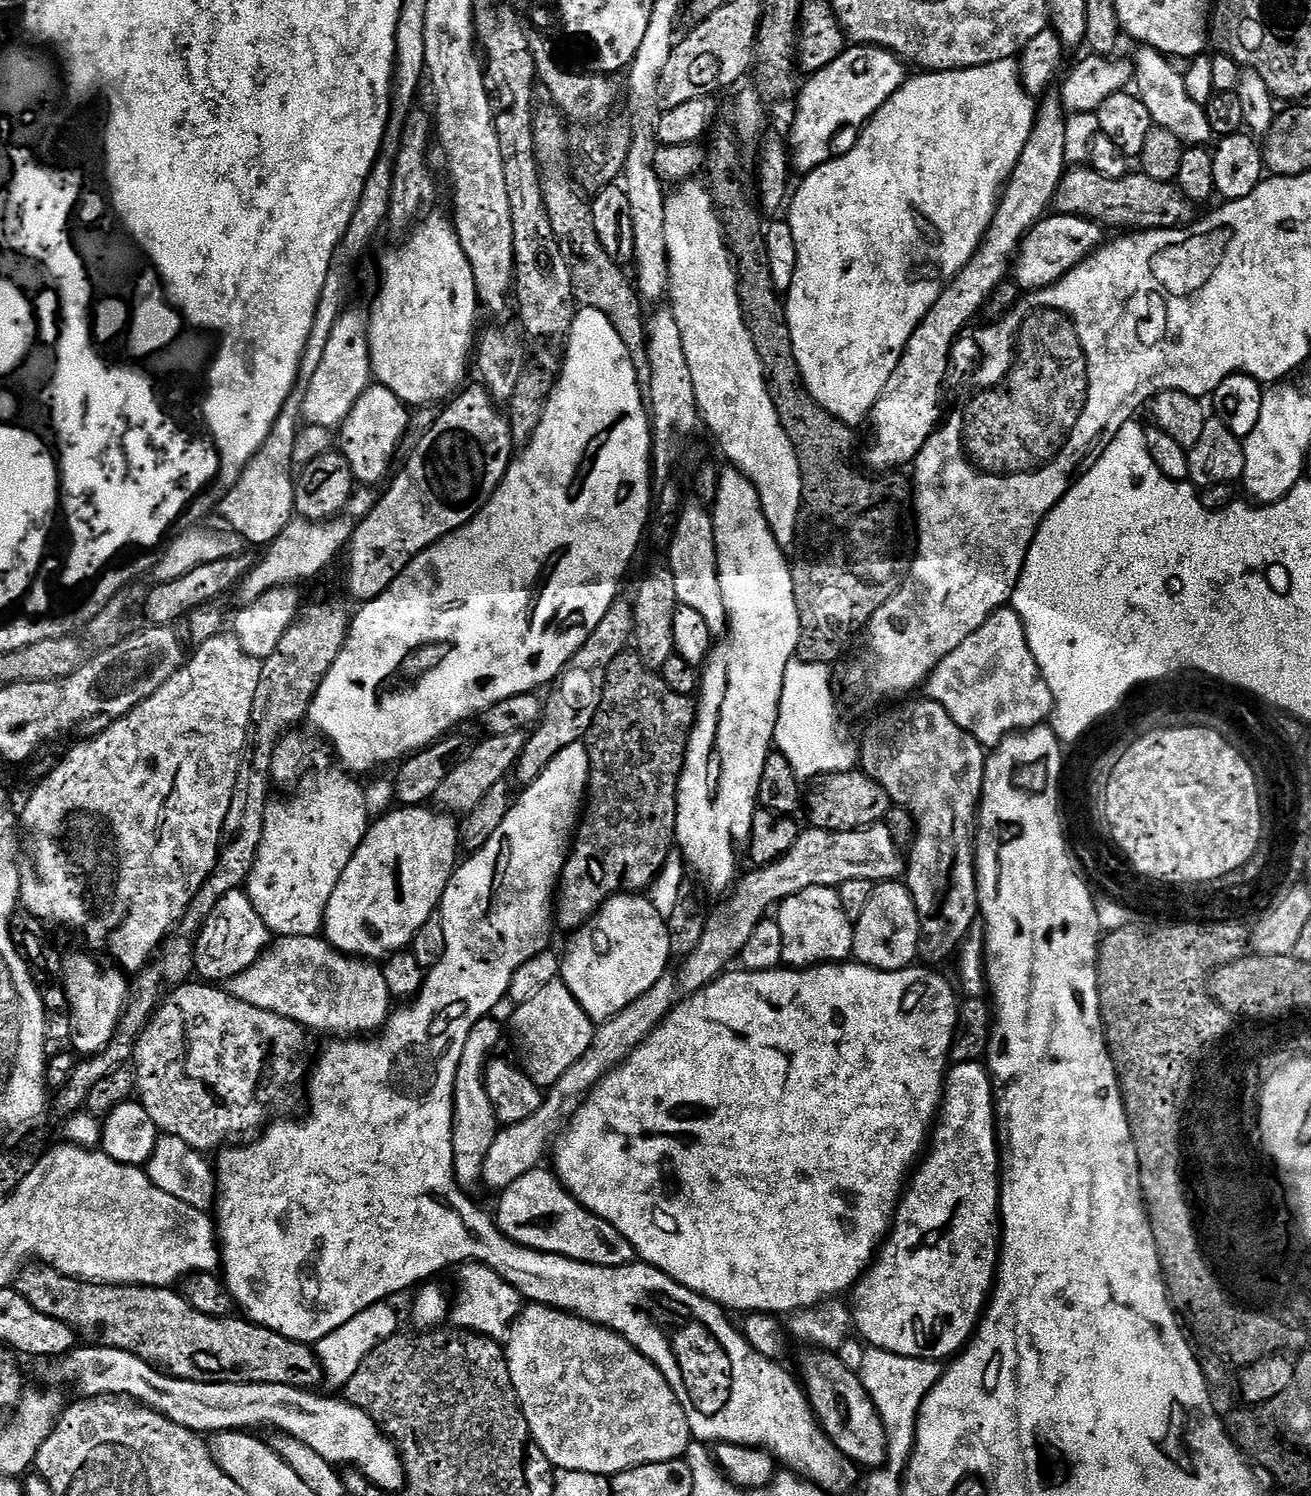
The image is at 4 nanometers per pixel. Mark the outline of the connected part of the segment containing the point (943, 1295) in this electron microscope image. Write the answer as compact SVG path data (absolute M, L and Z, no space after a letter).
M953 1063L946 1073L944 1099L926 1155L911 1173L878 1255L850 1293L855 1331L860 1331L871 1347L937 1362L964 1351L976 1334L976 1325L996 1283L1002 1243L1001 1183L1002 1148L998 1143L992 1078L983 1063Z

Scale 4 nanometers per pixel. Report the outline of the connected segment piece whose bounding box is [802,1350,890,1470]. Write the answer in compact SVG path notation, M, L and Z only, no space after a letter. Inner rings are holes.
M816 1350L804 1360L802 1384L809 1404L824 1433L837 1450L848 1457L853 1465L865 1464L868 1470L879 1468L888 1458L889 1435L886 1420L880 1415L868 1392L860 1387L860 1377L828 1350Z

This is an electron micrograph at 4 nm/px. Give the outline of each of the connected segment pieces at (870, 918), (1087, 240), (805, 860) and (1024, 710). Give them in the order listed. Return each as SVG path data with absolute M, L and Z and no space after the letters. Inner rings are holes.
M900 882L896 886L896 900L873 898L866 906L862 918L854 922L852 930L855 959L873 968L883 968L885 972L909 967L920 951L920 915L916 903L908 892L907 883Z
M1067 214L1045 216L1036 223L1035 228L1024 237L1024 243L1020 245L1018 259L1014 264L1014 276L1017 276L1015 279L1024 288L1028 287L1028 290L1051 287L1054 282L1058 282L1067 272L1077 268L1087 256L1091 256L1101 244L1105 243L1104 232L1105 229L1101 225L1082 216Z
M884 822L871 824L868 828L855 828L852 832L831 832L826 828L812 826L809 827L809 832L808 829L801 831L785 856L756 870L760 872L745 871L738 880L740 897L725 912L720 912L707 921L699 948L683 961L684 976L665 975L664 979L646 990L646 994L630 1002L630 1006L626 1006L618 1015L603 1021L593 1031L592 1044L584 1057L574 1062L574 1066L570 1066L570 1070L566 1070L566 1074L562 1074L562 1078L558 1078L558 1082L547 1089L541 1108L520 1124L509 1124L499 1129L494 1144L486 1155L483 1183L503 1190L518 1182L518 1178L522 1178L527 1172L537 1171L543 1165L540 1163L543 1162L544 1155L547 1152L549 1155L550 1149L555 1145L566 1122L575 1116L584 1097L591 1092L592 1085L601 1076L611 1072L625 1056L630 1055L681 1000L716 979L731 965L730 960L736 960L741 955L752 932L757 931L756 919L763 914L764 904L771 900L785 900L787 896L793 896L807 888L839 886L854 878L879 882L895 881L903 877L906 860L902 852L900 856L900 848L886 825L888 824Z
M1011 606L997 610L956 650L946 654L928 677L927 688L931 699L985 746L995 746L1013 732L1043 725L1054 712L1050 686L1046 686L1030 650L1024 623Z

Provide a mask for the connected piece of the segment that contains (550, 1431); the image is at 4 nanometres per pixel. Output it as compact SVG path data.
M532 1302L521 1311L520 1315L508 1329L506 1337L506 1353L513 1379L514 1390L520 1399L520 1407L525 1414L531 1439L536 1442L535 1447L543 1452L553 1466L553 1469L566 1472L593 1472L599 1476L615 1477L616 1473L624 1472L627 1468L634 1468L637 1464L656 1464L662 1460L678 1460L685 1454L688 1443L693 1443L692 1427L688 1425L688 1416L684 1413L681 1397L668 1385L667 1378L658 1371L645 1356L634 1354L632 1343L623 1338L612 1340L592 1340L593 1321L565 1311L563 1308L549 1307L544 1303Z

